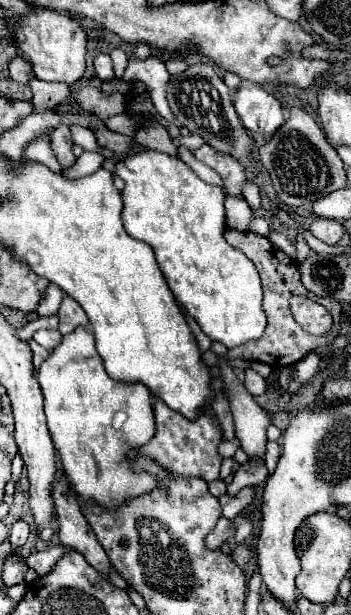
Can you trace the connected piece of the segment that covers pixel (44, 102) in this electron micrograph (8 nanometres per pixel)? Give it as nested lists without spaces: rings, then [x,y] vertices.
[[[32,80],[30,82],[30,88],[34,92],[34,106],[36,110],[46,110],[46,108],[52,108],[52,106],[58,106],[62,102],[66,102],[72,92],[68,90],[66,84],[60,84],[60,82],[42,82],[42,80]]]

